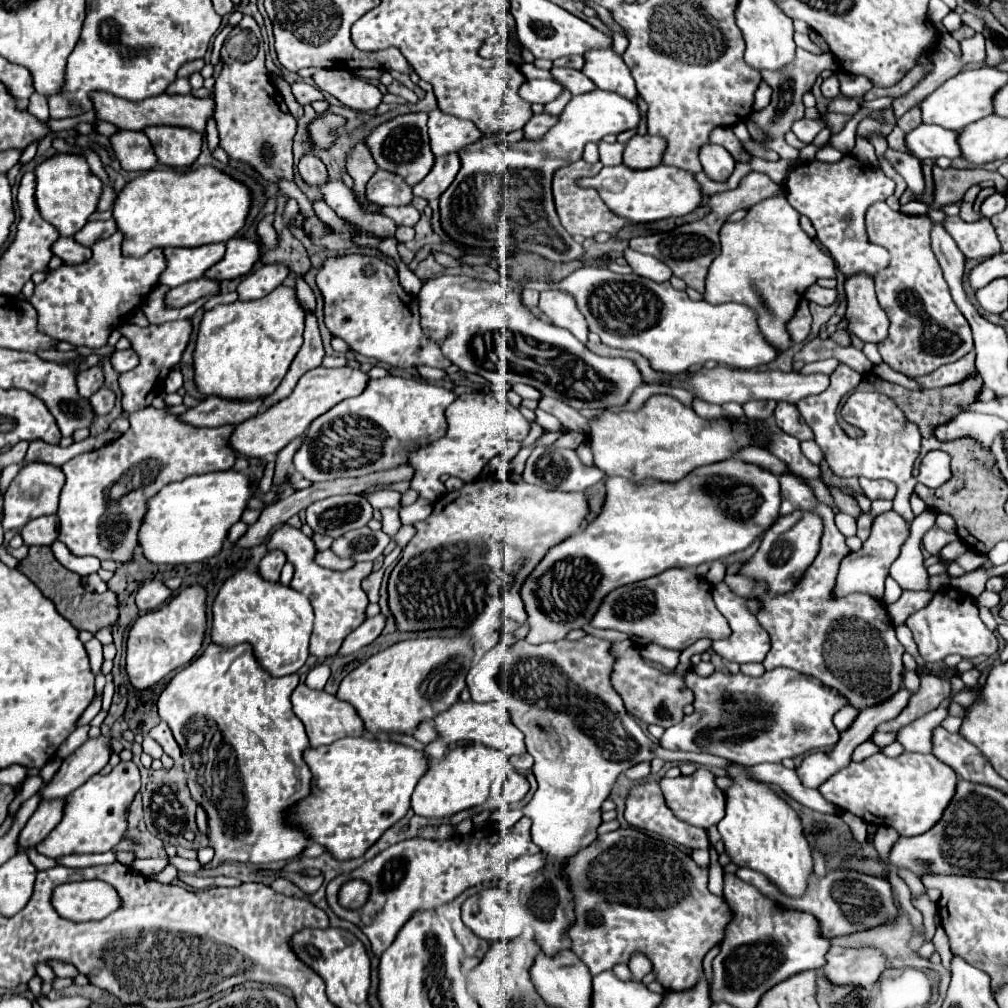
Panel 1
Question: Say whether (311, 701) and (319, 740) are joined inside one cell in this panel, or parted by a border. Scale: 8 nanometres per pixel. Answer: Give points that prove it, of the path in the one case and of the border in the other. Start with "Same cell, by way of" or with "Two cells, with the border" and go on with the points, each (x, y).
Same cell, by way of (312, 721)

